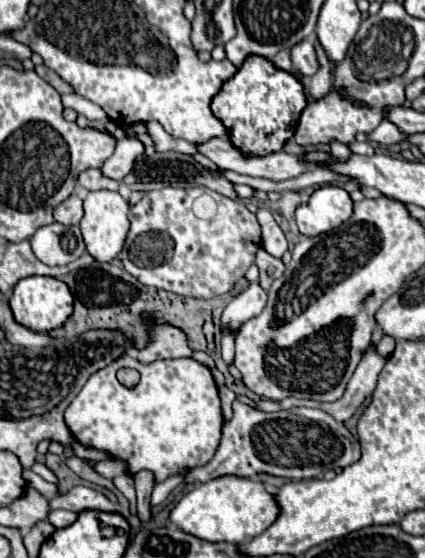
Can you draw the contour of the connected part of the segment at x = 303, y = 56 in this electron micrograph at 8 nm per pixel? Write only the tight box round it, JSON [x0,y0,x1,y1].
[292,41,320,79]

